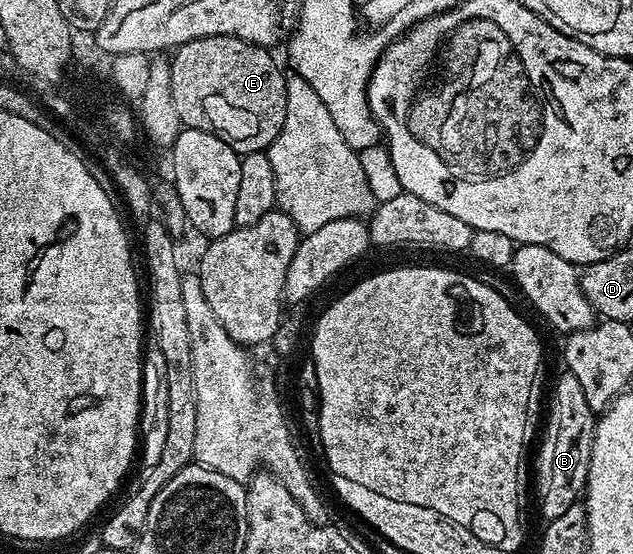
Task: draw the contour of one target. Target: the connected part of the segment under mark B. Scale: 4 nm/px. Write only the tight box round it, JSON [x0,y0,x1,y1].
[537,370,595,521]

